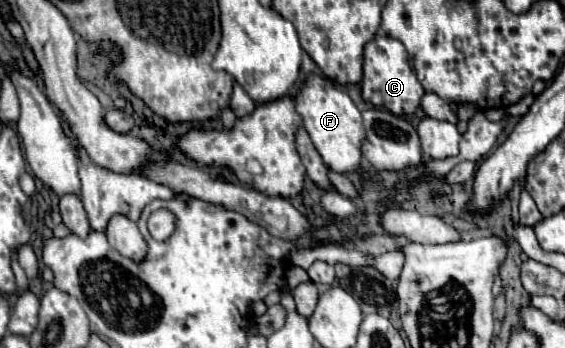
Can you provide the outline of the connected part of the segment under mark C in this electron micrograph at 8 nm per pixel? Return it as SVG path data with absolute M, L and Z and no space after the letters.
M375 36L363 52L363 78L361 78L361 96L373 106L381 106L397 116L411 116L421 108L421 98L425 88L419 84L405 46L391 36Z

